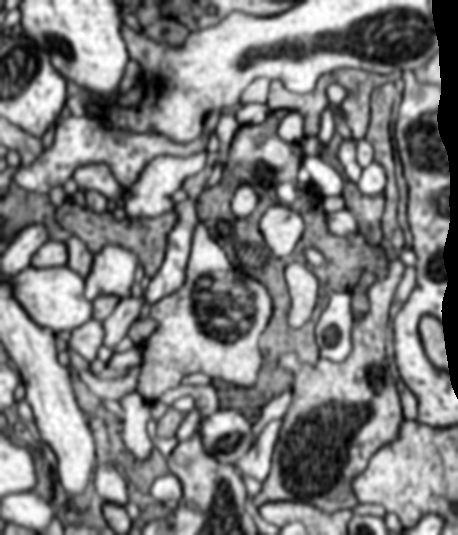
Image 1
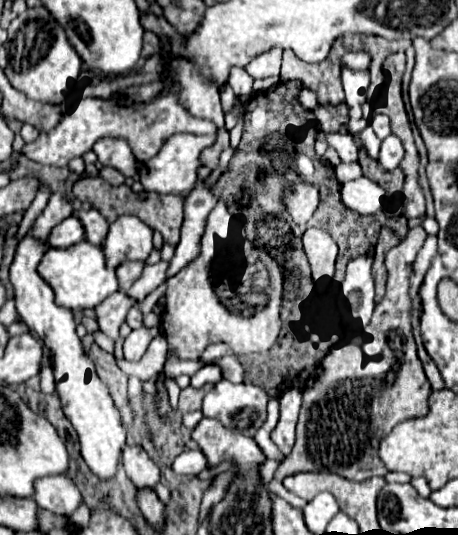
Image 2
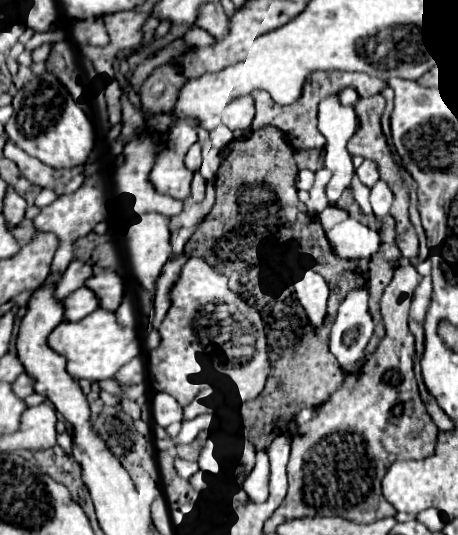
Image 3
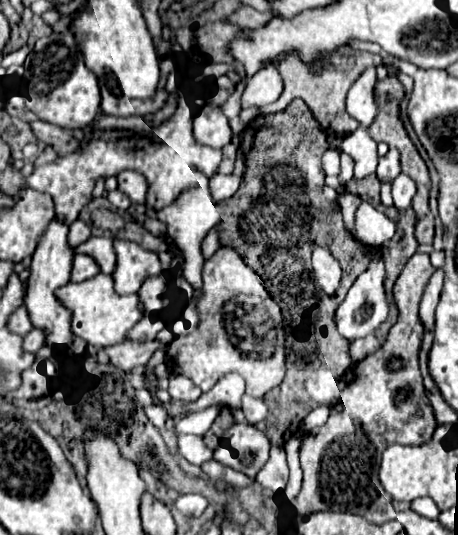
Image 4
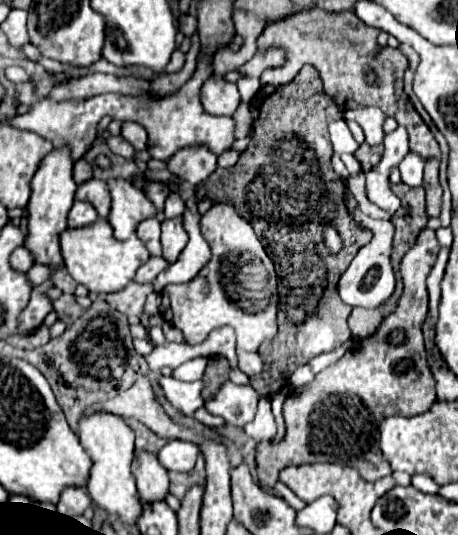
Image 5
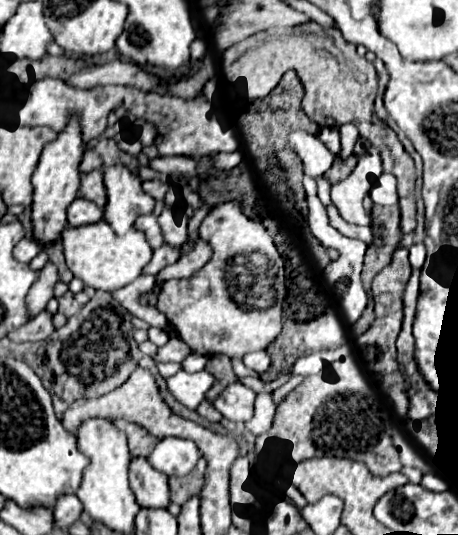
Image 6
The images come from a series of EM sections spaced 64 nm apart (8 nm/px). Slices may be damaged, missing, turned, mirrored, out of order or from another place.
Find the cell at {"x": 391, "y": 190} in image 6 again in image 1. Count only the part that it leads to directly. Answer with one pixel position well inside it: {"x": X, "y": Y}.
{"x": 373, "y": 181}

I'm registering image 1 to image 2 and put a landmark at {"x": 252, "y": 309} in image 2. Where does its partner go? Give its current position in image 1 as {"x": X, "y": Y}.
{"x": 232, "y": 337}

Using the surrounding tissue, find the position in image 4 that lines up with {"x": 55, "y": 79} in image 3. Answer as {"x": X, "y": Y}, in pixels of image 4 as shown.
{"x": 68, "y": 43}

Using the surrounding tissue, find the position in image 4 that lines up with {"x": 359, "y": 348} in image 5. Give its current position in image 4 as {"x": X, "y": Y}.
{"x": 359, "y": 376}

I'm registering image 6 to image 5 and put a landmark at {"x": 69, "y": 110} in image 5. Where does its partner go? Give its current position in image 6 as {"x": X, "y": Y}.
{"x": 77, "y": 103}

